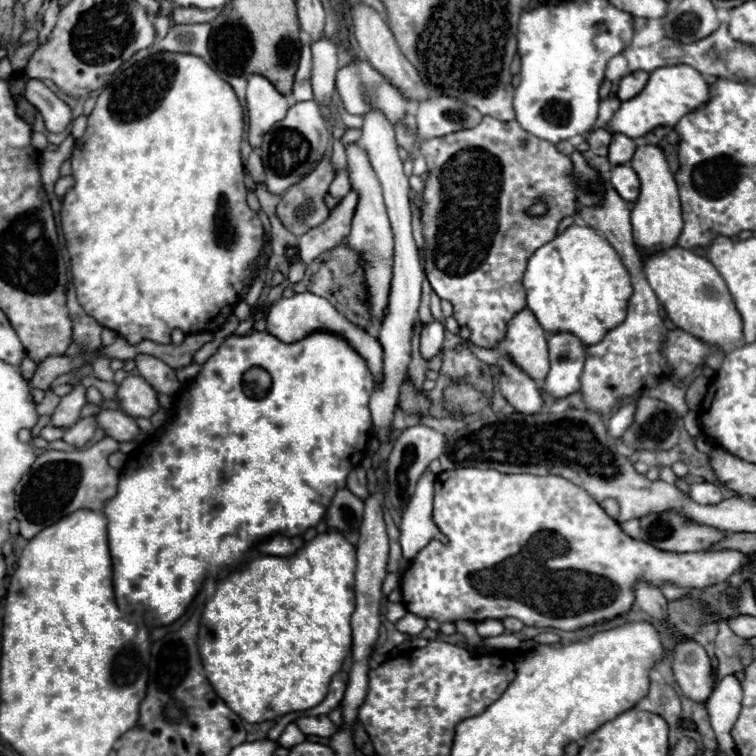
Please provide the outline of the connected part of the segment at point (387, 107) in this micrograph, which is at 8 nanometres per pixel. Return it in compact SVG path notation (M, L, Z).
M354 60L348 66L340 68L336 74L336 90L344 108L350 114L362 116L364 112L368 112L368 104L376 104L376 108L384 108L384 114L388 116L388 120L392 120L392 124L406 114L408 100L404 100L404 96L400 96L400 92L396 92L396 88L392 88L392 84L388 84L384 76L380 76L380 72L376 72L368 64L368 60Z

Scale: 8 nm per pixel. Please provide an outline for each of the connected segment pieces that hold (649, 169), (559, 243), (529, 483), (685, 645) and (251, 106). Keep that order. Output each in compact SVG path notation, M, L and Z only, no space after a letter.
M638 144L632 168L638 174L642 186L636 206L632 210L632 228L634 228L634 242L644 248L644 252L656 252L656 248L668 248L668 244L676 244L682 228L682 212L678 200L678 186L668 168L664 152L654 144Z
M570 226L562 234L558 234L554 240L538 248L526 266L524 272L524 288L528 294L528 308L534 312L536 320L548 334L560 334L570 332L582 340L584 346L598 344L604 334L616 324L620 324L626 316L628 298L632 296L632 284L628 270L624 268L618 252L590 226Z
M456 468L448 470L436 476L434 480L434 522L440 528L440 532L448 538L448 544L442 544L440 540L432 540L426 548L422 548L416 558L412 560L410 568L402 574L402 602L406 610L420 618L436 618L438 622L456 622L456 620L472 620L480 622L486 618L504 618L504 616L514 616L522 620L526 626L550 626L556 630L578 630L584 626L592 626L596 622L612 620L624 612L628 612L634 604L634 584L636 582L646 582L652 586L664 586L664 584L674 584L680 588L708 588L712 584L722 584L726 582L732 574L742 572L748 566L748 556L738 552L738 550L700 550L700 552L666 552L658 550L652 544L644 540L630 538L614 518L610 518L604 508L588 494L584 488L572 484L570 480L564 480L560 476L534 476L534 474L502 474L496 472L494 468Z
M682 638L674 646L672 672L682 692L704 704L716 686L716 670L706 650L692 638Z
M250 76L246 90L246 108L248 108L248 142L254 150L260 148L264 134L284 118L284 112L290 108L290 100L280 96L280 92L264 78Z

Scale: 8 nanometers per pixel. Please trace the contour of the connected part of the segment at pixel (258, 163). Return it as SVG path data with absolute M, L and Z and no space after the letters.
M252 152L252 154L248 156L246 170L248 170L250 178L254 180L254 184L260 184L260 182L264 182L264 166L262 166L262 160L260 160L258 152Z

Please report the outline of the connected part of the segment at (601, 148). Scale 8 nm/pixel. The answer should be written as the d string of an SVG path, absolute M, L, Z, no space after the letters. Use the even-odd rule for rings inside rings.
M594 128L586 134L586 142L590 146L590 150L598 156L606 156L608 154L608 144L612 140L612 134L606 128Z

